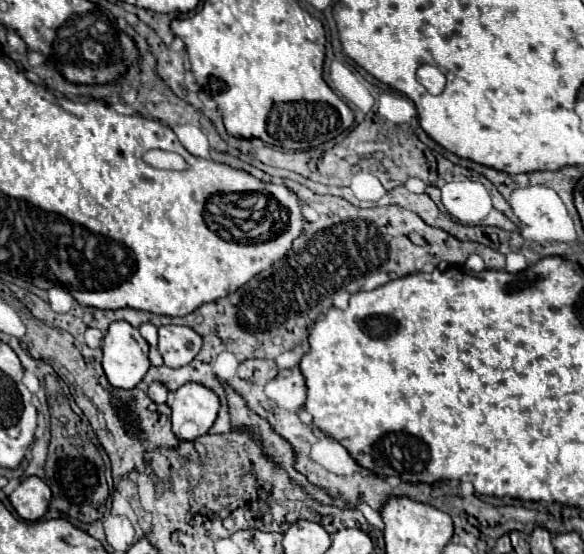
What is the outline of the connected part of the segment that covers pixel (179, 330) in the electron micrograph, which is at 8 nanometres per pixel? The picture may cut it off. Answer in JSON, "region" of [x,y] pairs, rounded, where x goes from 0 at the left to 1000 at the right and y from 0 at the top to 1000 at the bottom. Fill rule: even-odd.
{"region":[[[281,587],[271,594],[271,634],[281,659],[305,666],[322,659],[342,634],[346,608],[318,587]]]}

